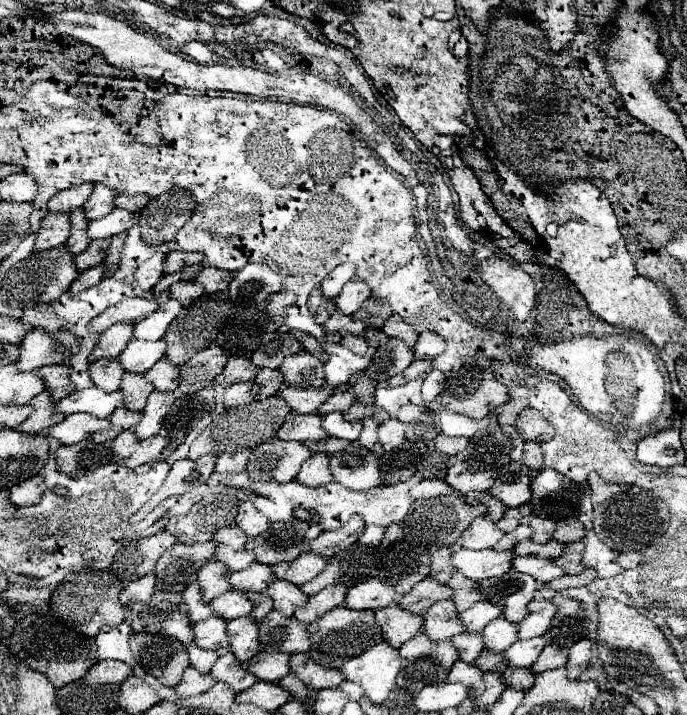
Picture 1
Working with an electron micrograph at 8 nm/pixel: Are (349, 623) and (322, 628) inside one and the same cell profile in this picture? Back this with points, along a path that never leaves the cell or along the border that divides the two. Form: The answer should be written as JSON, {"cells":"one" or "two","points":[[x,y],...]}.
{"cells":"one","points":[[335,624]]}

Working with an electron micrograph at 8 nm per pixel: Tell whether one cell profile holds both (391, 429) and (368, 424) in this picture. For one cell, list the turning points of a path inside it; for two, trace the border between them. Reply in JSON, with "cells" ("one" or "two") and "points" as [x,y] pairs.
{"cells":"two","points":[[379,425],[378,440],[380,441],[380,446],[382,446],[382,451]]}

